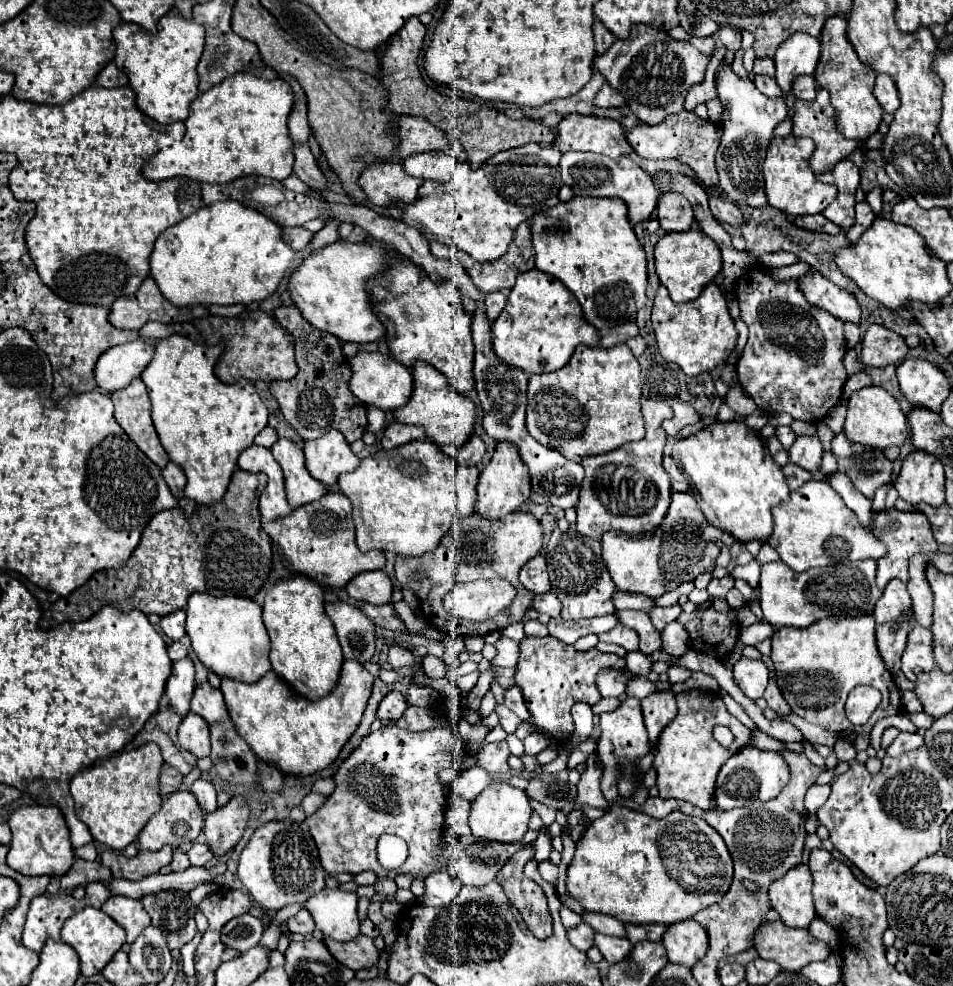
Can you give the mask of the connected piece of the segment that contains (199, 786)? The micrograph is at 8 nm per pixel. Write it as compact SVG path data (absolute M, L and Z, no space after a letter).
M197 779L193 785L191 785L191 791L193 795L197 797L201 809L205 811L215 811L217 809L217 799L215 799L215 787L211 785L211 781L205 781L205 779Z

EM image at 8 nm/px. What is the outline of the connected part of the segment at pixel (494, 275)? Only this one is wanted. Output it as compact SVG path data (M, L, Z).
M525 221L523 225L519 225L507 253L495 261L479 263L465 251L457 251L455 257L479 291L495 293L495 291L511 290L515 285L517 273L535 267L529 223Z

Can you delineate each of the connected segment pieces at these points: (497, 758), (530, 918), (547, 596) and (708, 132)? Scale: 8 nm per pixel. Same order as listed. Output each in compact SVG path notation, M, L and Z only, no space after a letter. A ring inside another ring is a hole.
M507 741L487 743L477 755L477 765L483 767L487 773L491 773L495 783L509 781L511 779L511 769L507 765L509 755L511 753L509 753L509 747L507 747Z
M523 847L519 853L515 853L515 857L507 861L507 865L503 865L503 869L499 869L499 877L495 879L503 887L511 905L521 913L529 931L535 937L545 939L553 931L545 893L537 883L523 875L523 865L533 859L533 853L535 851L531 847Z
M543 593L543 595L535 595L531 601L531 607L539 613L545 613L549 617L557 617L561 613L561 605L559 599L553 593Z
M681 111L665 117L665 121L659 125L637 123L631 131L625 131L625 137L637 155L645 159L679 159L697 173L697 179L703 185L717 185L717 171L713 163L721 139L721 127L717 123L699 119L693 111Z

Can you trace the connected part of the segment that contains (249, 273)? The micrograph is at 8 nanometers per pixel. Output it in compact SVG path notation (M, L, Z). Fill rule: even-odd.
M237 201L205 205L165 229L151 253L151 277L175 307L249 305L269 297L285 277L295 251L281 239L281 227Z

